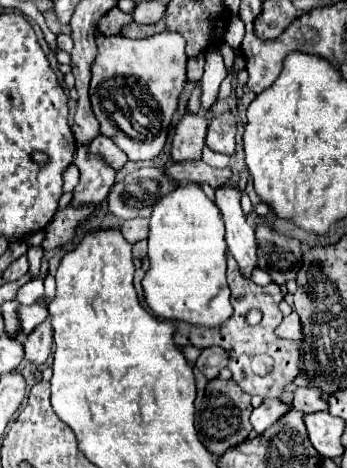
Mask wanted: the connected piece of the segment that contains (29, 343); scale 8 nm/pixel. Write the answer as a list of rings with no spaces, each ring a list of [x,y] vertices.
[[[50,319],[40,323],[32,333],[24,339],[24,357],[36,365],[42,365],[52,353],[52,325]]]

